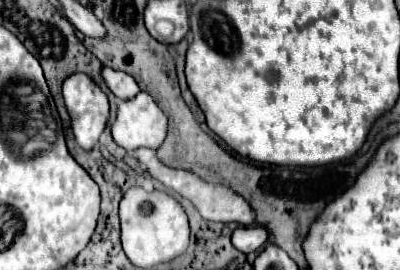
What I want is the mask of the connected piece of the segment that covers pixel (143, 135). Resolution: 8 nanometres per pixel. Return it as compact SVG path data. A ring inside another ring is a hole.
M149 93L117 103L117 117L111 125L113 139L127 153L139 147L159 149L167 137L167 117Z

